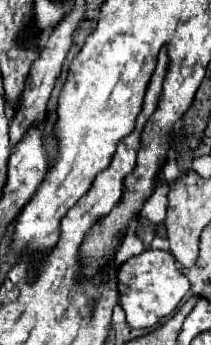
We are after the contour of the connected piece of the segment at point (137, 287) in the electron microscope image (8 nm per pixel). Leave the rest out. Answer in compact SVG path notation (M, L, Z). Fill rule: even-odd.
M146 249L144 253L130 257L118 271L118 291L120 291L120 305L126 313L126 321L134 329L154 327L170 315L182 297L190 291L190 281L178 269L176 259L170 251L154 251Z

